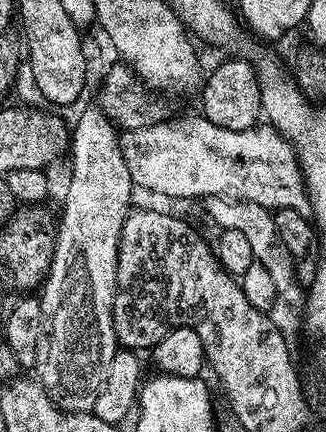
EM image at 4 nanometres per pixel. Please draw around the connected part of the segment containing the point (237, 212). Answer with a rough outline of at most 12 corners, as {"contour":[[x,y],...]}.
{"contour":[[205,197],[219,229],[248,237],[278,300],[301,309],[304,286],[274,212],[252,202]]}

